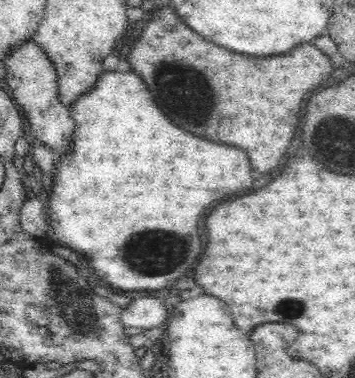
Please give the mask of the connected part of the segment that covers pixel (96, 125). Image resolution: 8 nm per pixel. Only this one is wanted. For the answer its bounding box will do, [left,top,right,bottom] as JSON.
[49,70,253,293]

